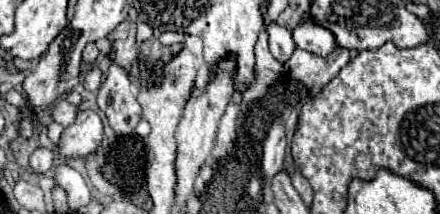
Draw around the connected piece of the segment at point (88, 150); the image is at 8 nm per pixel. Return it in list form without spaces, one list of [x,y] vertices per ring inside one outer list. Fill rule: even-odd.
[[[79,109],[75,121],[63,129],[57,149],[59,155],[65,159],[91,159],[95,157],[101,139],[103,139],[101,117],[91,109],[87,111]]]

